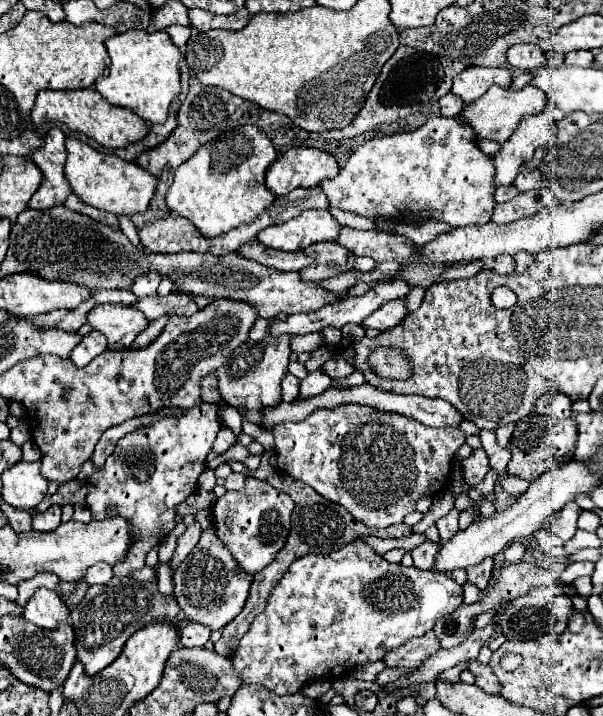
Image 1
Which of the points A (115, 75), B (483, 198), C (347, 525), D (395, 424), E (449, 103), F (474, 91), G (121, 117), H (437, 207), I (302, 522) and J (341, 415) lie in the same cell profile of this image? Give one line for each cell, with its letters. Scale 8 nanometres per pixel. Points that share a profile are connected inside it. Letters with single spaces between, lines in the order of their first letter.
A
B H
C I
D J
E
F
G

